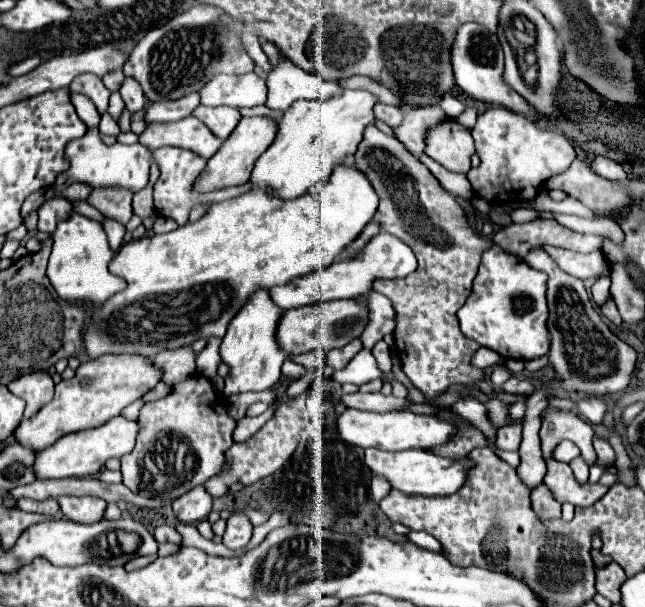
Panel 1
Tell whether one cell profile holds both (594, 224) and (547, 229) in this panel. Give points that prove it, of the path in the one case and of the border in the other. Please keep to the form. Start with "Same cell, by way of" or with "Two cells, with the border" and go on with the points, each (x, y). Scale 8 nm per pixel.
Two cells, with the border (555, 219), (557, 222), (559, 222), (559, 224), (562, 224), (567, 228), (573, 229), (574, 231), (580, 233), (597, 233), (599, 236), (602, 237)

